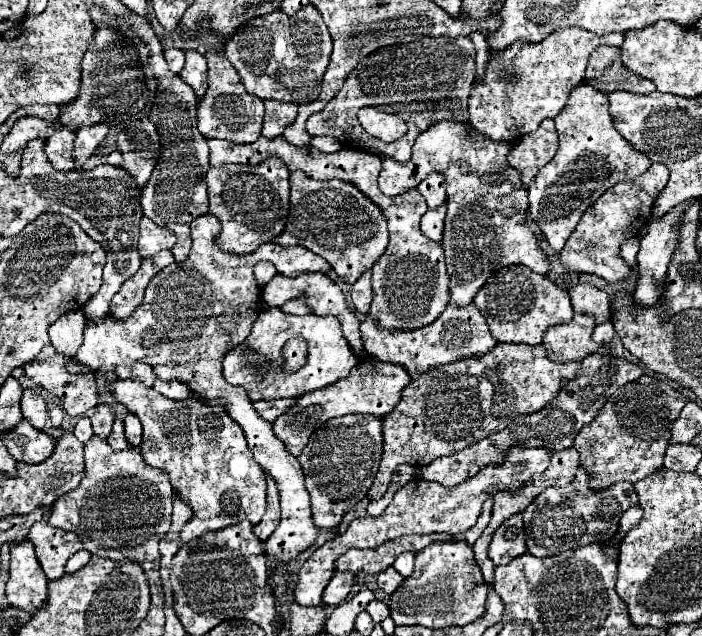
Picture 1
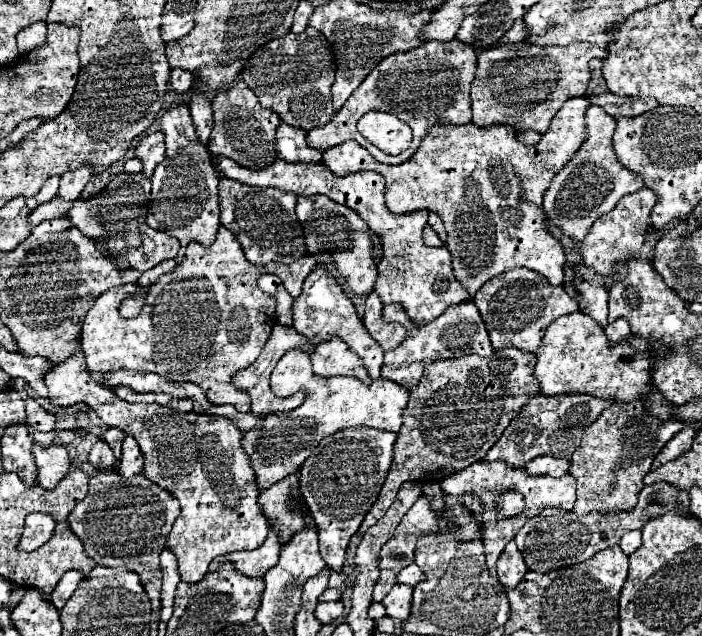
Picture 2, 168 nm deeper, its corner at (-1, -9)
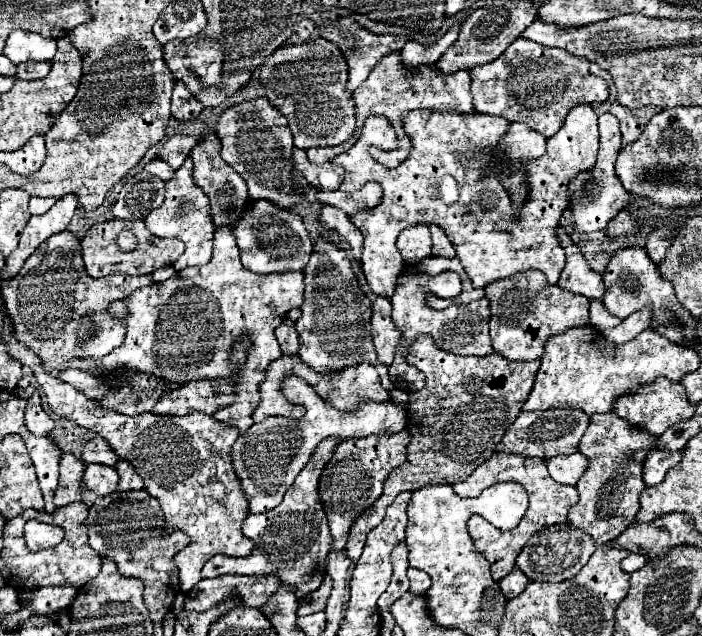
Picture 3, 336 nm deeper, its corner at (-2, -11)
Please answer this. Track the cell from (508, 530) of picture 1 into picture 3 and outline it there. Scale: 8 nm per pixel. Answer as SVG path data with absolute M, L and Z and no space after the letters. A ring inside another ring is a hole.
M514 568L508 576L504 576L498 584L500 584L500 590L502 590L502 594L506 596L506 600L510 600L510 598L514 598L514 596L518 596L518 594L522 594L524 590L526 590L526 584L528 584L530 580L526 580L526 576L518 570L518 568Z

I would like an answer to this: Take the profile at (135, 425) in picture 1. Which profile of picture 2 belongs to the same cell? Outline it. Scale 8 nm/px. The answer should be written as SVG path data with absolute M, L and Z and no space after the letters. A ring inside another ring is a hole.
M131 434L125 436L123 440L123 454L121 454L121 462L119 462L119 472L129 478L137 472L143 470L143 458L141 458L141 450L135 442L135 438Z

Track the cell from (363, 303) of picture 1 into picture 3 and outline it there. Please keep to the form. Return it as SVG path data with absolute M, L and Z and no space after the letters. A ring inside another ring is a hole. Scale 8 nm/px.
M378 296L372 306L372 338L378 362L390 366L394 360L394 350L400 342L400 332L394 328L390 318L390 300L384 296Z

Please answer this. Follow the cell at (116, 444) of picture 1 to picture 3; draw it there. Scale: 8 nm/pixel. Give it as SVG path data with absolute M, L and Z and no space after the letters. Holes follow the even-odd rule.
M94 436L92 440L86 442L82 448L82 458L86 464L104 464L104 466L114 466L118 462L118 456L110 450L106 440L102 436Z

